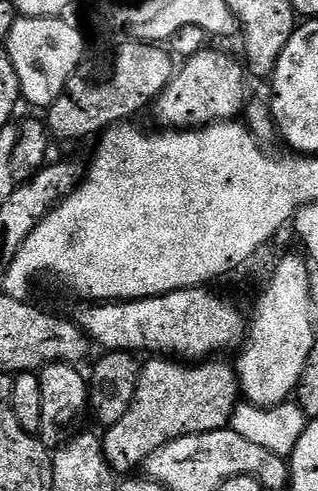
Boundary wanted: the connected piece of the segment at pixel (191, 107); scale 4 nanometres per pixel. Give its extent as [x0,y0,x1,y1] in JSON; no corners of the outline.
[155,50,247,130]

